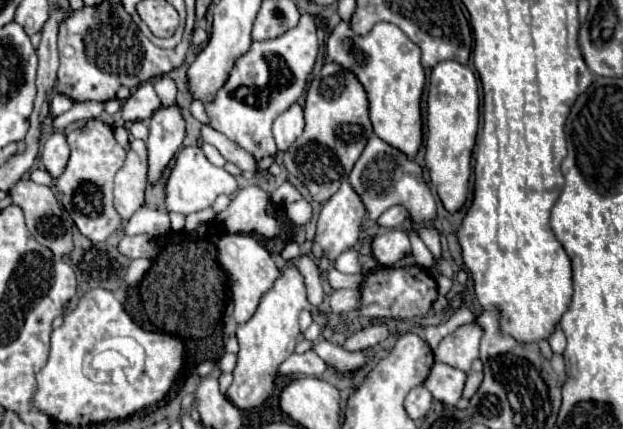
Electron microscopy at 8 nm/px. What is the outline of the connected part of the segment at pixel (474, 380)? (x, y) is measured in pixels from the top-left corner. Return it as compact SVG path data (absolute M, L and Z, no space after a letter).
M475 359L475 363L473 363L471 371L467 373L467 383L465 383L465 391L463 391L463 397L471 399L471 397L475 395L475 391L479 389L481 381L483 381L483 365L481 365L481 361L479 361L479 359Z

